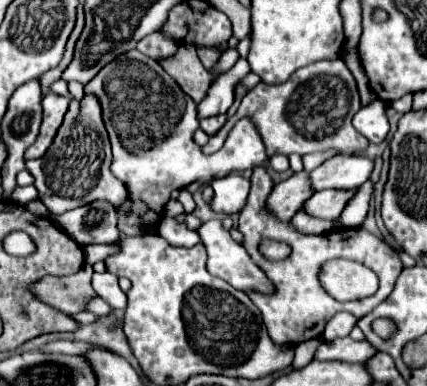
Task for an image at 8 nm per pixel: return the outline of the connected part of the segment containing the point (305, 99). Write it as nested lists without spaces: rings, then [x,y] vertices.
[[[319,60],[315,64],[299,68],[295,74],[291,74],[291,78],[285,84],[259,82],[253,90],[249,90],[243,96],[239,110],[231,118],[227,118],[225,126],[209,138],[209,142],[203,146],[203,152],[217,152],[223,146],[235,122],[245,116],[257,124],[269,158],[275,154],[303,156],[327,148],[337,148],[341,154],[363,152],[369,146],[369,140],[363,138],[351,124],[351,118],[359,108],[361,102],[357,84],[343,60]]]

